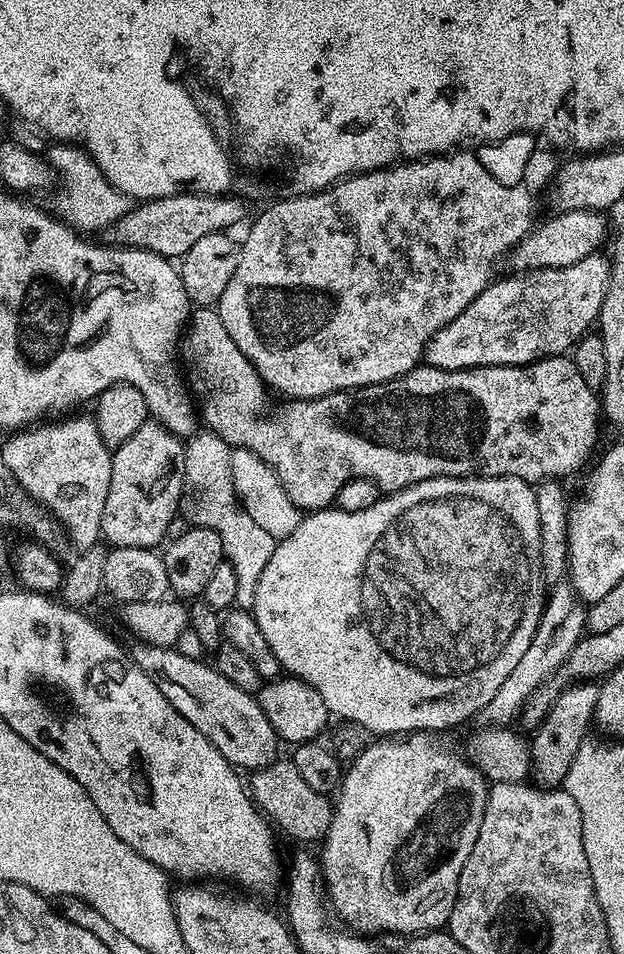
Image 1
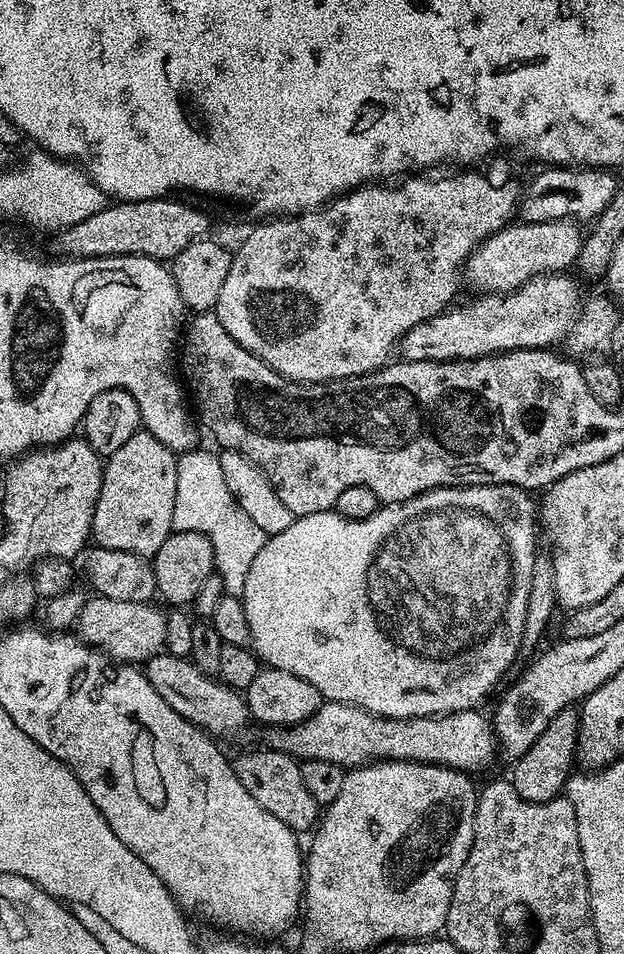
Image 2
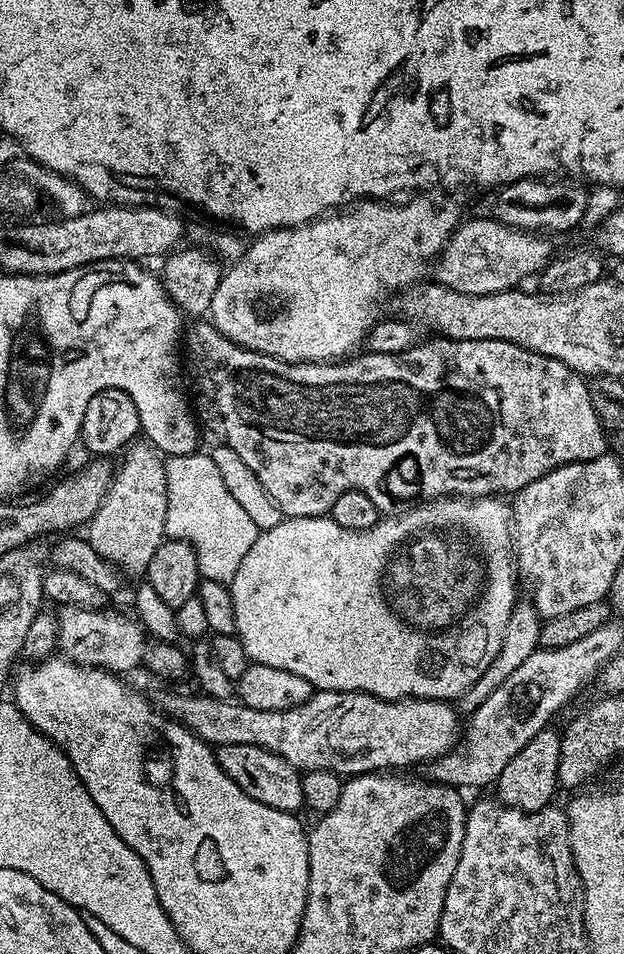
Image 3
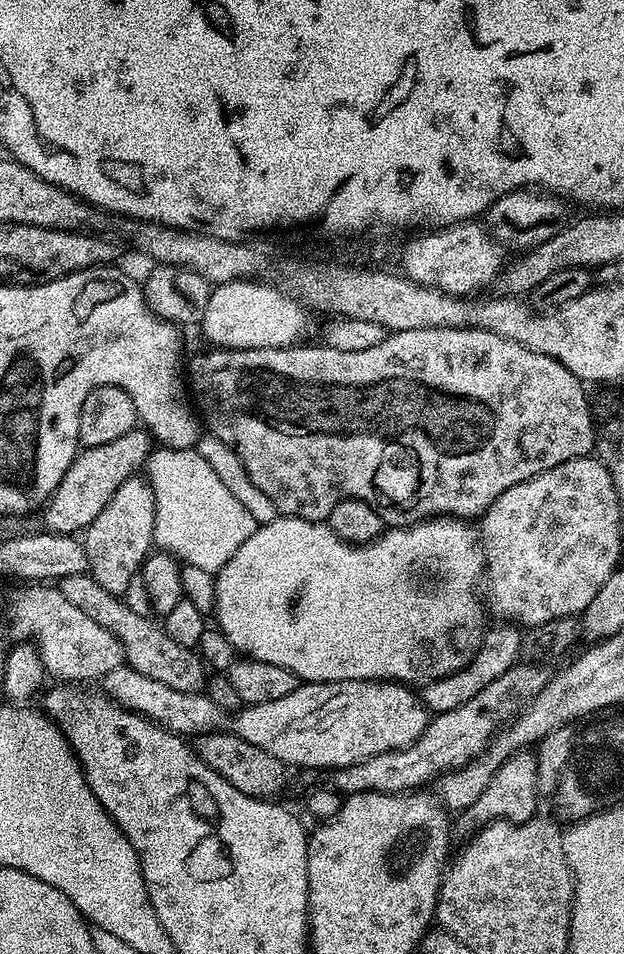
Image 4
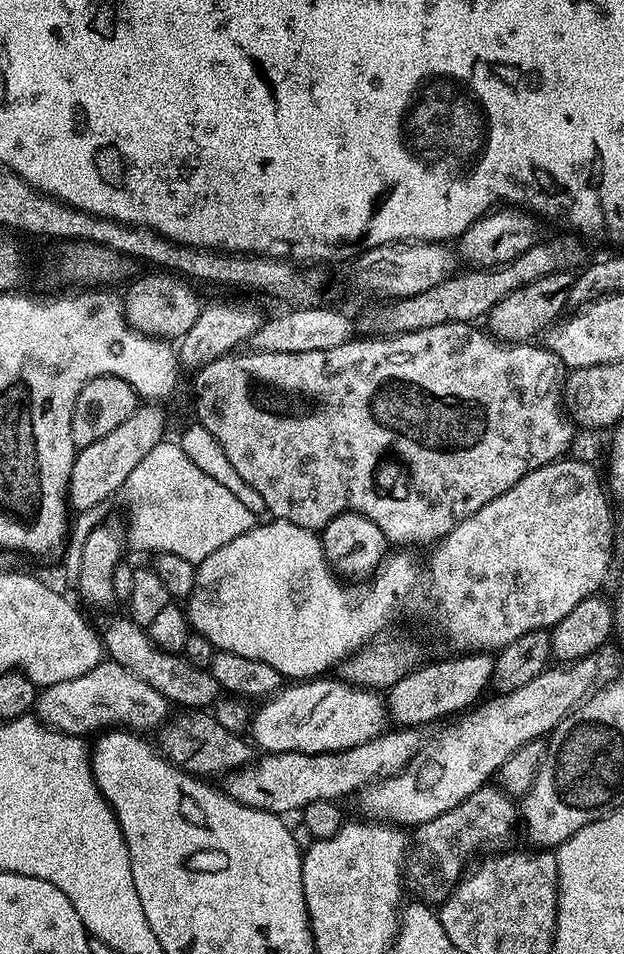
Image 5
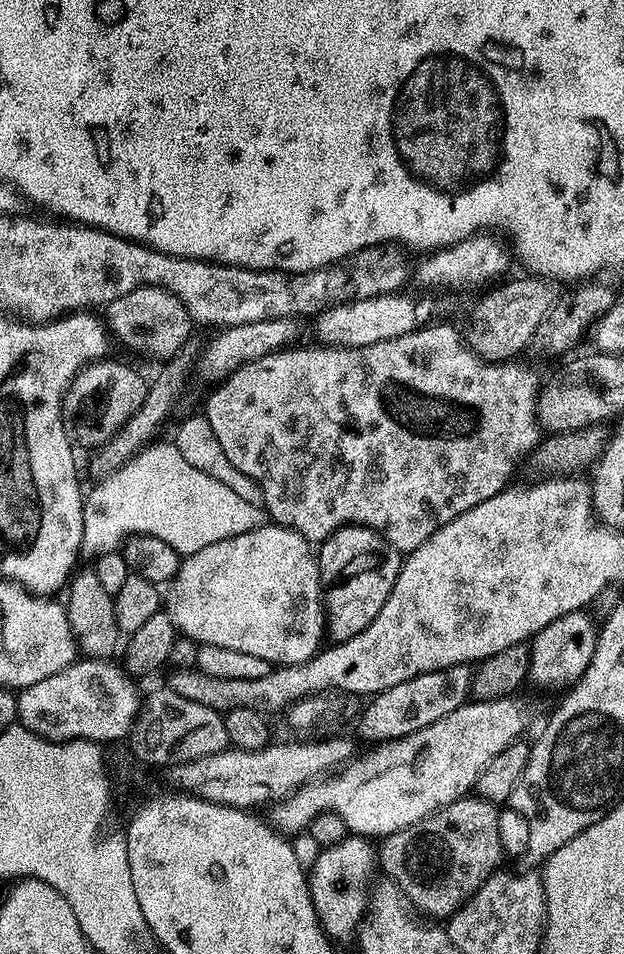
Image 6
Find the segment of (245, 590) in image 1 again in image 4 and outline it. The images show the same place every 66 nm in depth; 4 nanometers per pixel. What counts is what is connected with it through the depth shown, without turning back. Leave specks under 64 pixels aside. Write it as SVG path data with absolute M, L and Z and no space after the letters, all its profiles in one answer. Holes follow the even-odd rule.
M157 447L148 458L146 479L152 488L156 507L152 535L155 547L171 552L184 564L215 574L234 558L238 546L257 530L254 517L243 508L238 498L234 498L234 494L230 494L229 488L218 474L214 474L202 454L193 449Z

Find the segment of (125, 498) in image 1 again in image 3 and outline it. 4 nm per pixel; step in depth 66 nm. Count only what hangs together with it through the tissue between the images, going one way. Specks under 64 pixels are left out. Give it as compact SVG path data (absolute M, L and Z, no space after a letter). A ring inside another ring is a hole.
M133 442L128 445L124 458L125 460L115 469L112 485L103 502L86 524L86 531L88 530L86 538L90 542L90 546L94 546L94 550L98 550L98 554L102 558L106 558L106 562L110 562L115 568L120 569L121 573L140 572L140 574L144 574L147 573L150 566L150 558L154 558L154 550L158 550L158 546L166 539L164 531L166 522L165 457L147 442Z

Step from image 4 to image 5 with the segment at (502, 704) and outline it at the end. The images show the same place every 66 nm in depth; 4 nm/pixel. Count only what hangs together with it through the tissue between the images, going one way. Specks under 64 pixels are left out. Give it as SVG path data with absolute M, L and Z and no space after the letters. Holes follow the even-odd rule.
M411 727L393 730L385 731L383 736L376 736L370 742L344 752L270 752L261 755L261 760L255 761L257 764L253 772L245 771L227 777L226 791L246 806L277 814L299 813L310 802L319 800L339 801L340 796L359 793L369 784L399 775L411 765L410 760L417 754L422 742L421 731Z

